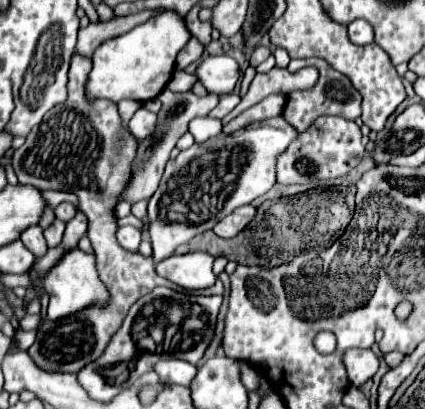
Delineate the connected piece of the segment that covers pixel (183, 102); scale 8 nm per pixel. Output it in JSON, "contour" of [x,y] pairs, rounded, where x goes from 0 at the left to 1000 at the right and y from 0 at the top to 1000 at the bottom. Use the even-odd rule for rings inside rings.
{"contour":[[[384,220],[374,230],[374,244],[384,249],[384,264],[374,274],[374,303],[369,303],[369,323],[355,333],[355,337],[341,337],[327,347],[327,367],[322,367],[322,386],[313,396],[313,435],[308,435],[308,450],[304,460],[294,465],[289,484],[308,499],[318,499],[322,489],[336,489],[336,484],[355,484],[360,469],[369,465],[374,455],[374,440],[384,430],[384,411],[398,391],[398,377],[402,367],[412,362],[412,347],[440,323],[440,303],[464,289],[464,284],[487,284],[515,249],[515,235],[506,230],[492,230],[482,240],[468,240],[464,230],[454,225],[435,225],[435,230],[412,230],[402,220]]]}

